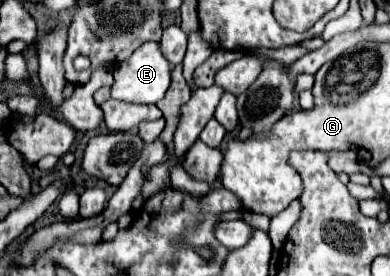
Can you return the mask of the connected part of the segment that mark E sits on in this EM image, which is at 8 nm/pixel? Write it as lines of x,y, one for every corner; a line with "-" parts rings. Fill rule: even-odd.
143,43
127,63
121,63
121,67
115,67
113,71
115,83
111,87
111,97
121,99
127,103
157,103
163,99
165,91
171,85
171,63
163,57
159,43

